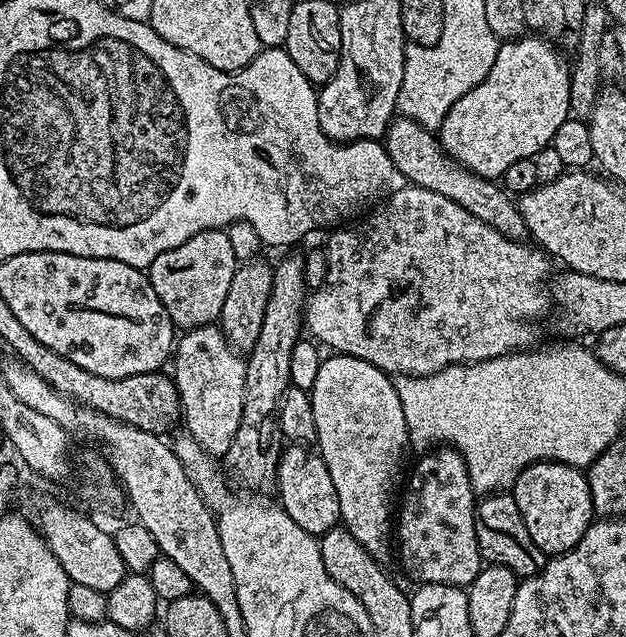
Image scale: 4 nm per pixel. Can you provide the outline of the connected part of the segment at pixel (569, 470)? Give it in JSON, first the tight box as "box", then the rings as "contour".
{"box":[513,461,596,555],"contour":[[[538,461],[526,465],[517,475],[513,496],[533,543],[548,555],[558,555],[577,547],[581,535],[585,535],[596,516],[586,472],[560,461]]]}

